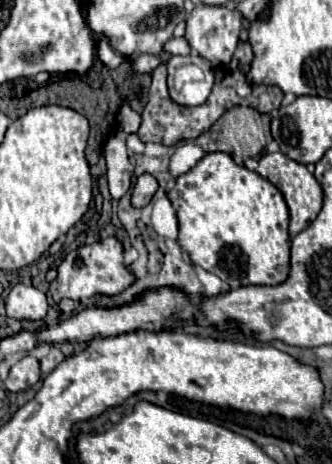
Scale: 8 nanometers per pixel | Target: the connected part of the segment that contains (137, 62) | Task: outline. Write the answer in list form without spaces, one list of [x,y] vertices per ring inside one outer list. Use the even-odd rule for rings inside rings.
[[[141,54],[141,56],[137,56],[133,60],[133,68],[137,72],[153,72],[159,64],[161,64],[161,60],[155,54]]]

